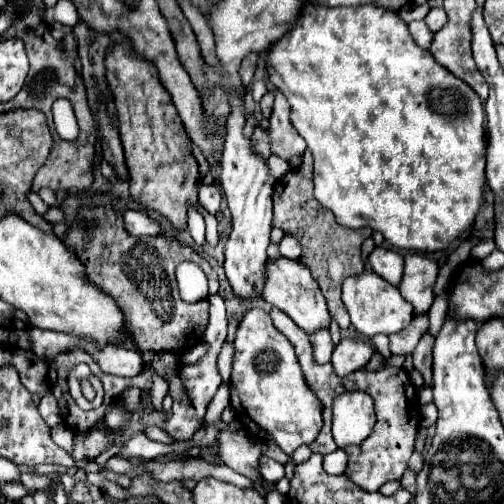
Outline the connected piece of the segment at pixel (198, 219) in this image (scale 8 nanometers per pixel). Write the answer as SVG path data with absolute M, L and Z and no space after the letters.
M189 208L189 230L191 230L191 236L197 244L203 244L205 242L205 222L203 222L203 216L197 214L195 208Z

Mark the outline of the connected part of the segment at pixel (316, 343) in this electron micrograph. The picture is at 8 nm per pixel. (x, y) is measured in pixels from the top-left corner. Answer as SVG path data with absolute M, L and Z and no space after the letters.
M321 328L319 332L311 332L309 334L309 340L311 340L313 350L315 350L315 360L319 364L327 364L331 360L331 352L335 348L329 328Z

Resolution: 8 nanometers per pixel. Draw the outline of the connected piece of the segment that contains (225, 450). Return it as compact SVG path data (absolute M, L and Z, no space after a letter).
M221 430L219 452L221 452L221 460L235 472L247 476L249 480L257 484L265 482L261 480L261 474L257 472L259 458L261 458L261 444L259 440L251 438L245 430L241 432Z

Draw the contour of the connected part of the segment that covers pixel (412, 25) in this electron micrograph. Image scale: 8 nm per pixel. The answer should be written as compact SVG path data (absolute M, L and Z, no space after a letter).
M424 20L413 21L408 24L410 34L417 46L429 50L434 34L429 30Z

